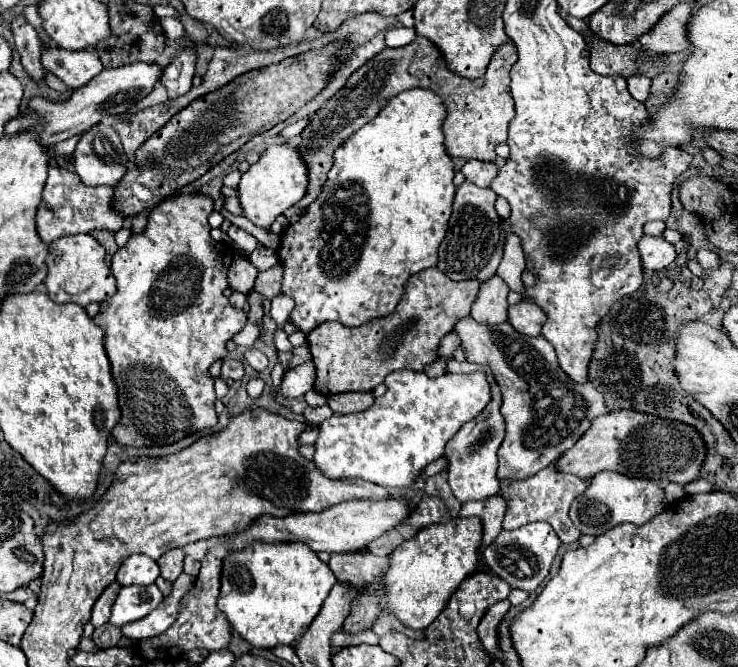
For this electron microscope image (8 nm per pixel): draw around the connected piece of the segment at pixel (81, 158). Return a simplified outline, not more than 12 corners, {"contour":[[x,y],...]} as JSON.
{"contour":[[92,127],[74,151],[82,183],[114,187],[128,171],[118,133]]}

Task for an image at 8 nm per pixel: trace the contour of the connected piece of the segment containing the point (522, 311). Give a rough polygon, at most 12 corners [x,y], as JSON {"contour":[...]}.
{"contour":[[536,303],[508,307],[508,321],[518,333],[538,337],[546,315]]}

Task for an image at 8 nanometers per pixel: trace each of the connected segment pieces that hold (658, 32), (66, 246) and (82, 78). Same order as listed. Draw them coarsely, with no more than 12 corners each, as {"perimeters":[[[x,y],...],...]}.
{"perimeters":[[[698,3],[676,5],[638,43],[660,55],[690,47],[686,27]],[[92,235],[50,243],[44,281],[54,303],[102,303],[116,293]],[[42,51],[42,65],[68,87],[84,87],[104,67],[98,53]]]}

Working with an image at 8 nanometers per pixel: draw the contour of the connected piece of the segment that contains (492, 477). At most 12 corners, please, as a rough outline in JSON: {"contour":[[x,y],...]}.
{"contour":[[500,387],[446,445],[460,503],[500,491],[496,451],[506,423]]}

